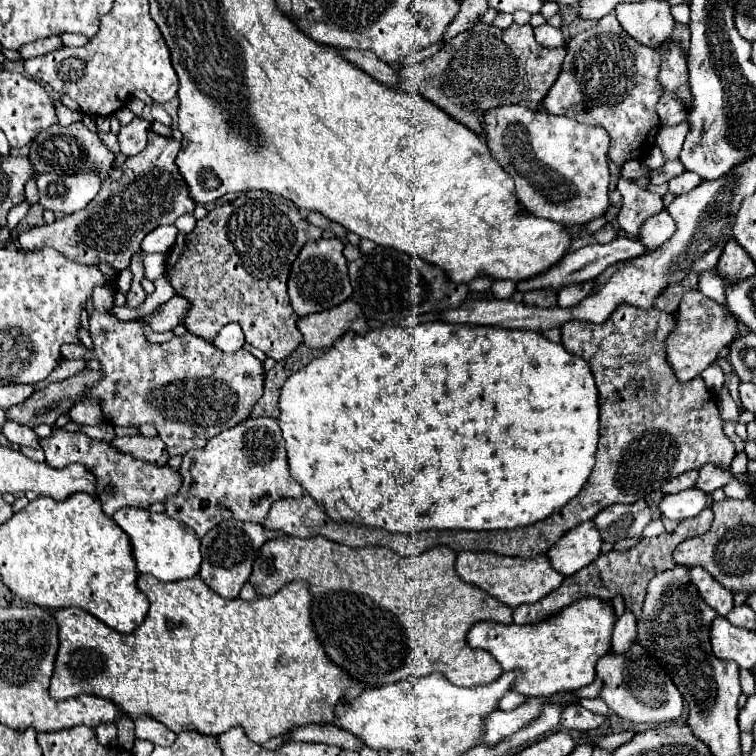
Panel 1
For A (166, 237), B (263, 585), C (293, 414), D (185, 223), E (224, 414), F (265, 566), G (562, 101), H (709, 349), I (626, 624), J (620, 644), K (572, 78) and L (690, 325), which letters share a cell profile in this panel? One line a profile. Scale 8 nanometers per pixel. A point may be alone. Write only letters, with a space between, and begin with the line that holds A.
A
B F
C
D
E
G K
H L
I J

